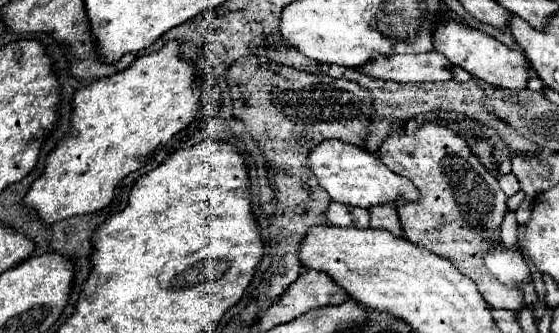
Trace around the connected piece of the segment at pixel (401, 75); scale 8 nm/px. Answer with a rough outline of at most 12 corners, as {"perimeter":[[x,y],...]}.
{"perimeter":[[437,51],[375,61],[365,75],[397,83],[451,81],[453,63]]}

